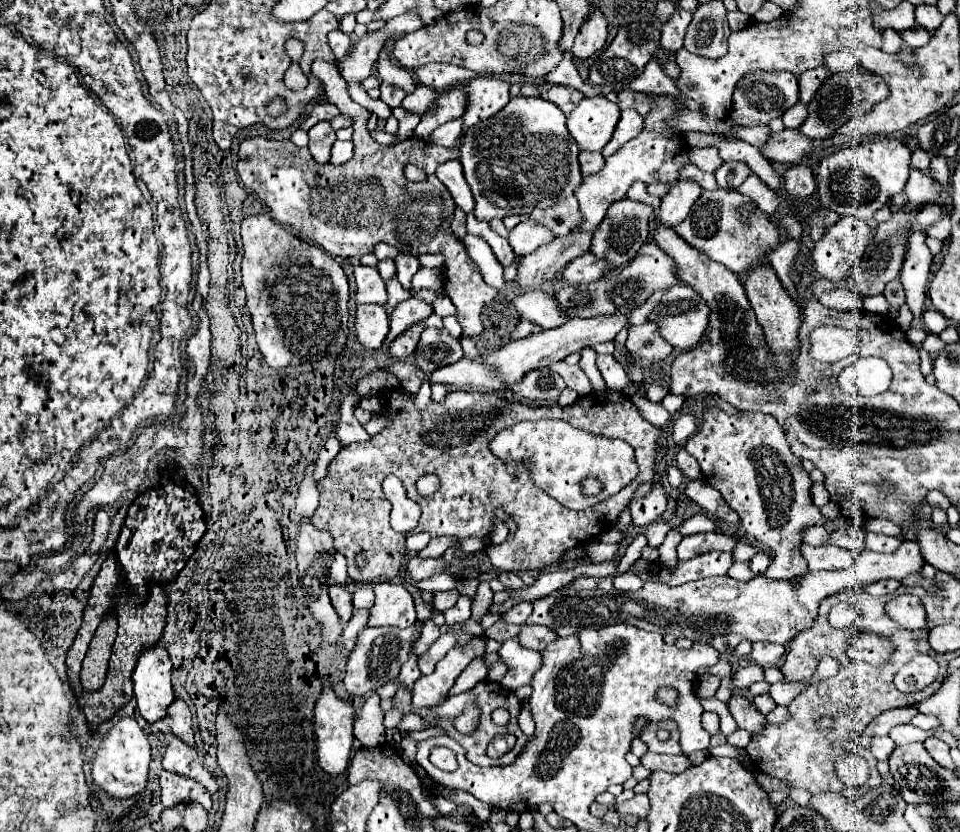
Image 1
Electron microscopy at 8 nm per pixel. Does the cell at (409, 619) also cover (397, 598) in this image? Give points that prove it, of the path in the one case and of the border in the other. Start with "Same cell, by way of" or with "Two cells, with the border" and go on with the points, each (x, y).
Same cell, by way of (411, 612)

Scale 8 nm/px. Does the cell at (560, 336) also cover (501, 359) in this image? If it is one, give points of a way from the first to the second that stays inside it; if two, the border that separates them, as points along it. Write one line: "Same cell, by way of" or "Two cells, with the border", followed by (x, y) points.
Same cell, by way of (530, 346)

